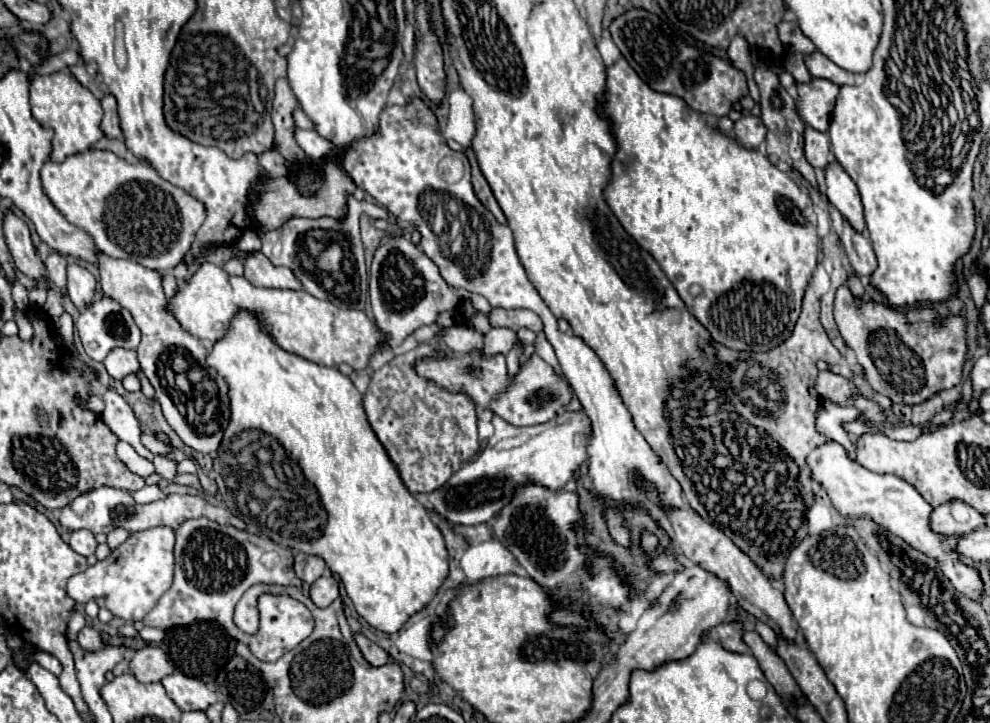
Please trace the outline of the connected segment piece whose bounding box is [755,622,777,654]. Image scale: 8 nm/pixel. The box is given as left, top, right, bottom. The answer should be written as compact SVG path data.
M758 622L755 628L756 632L760 634L764 642L774 650L774 653L777 654L776 652L776 635L774 631L765 623L763 622Z

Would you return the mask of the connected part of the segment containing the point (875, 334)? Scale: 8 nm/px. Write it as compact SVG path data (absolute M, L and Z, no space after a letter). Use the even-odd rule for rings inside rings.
M842 284L834 298L834 320L844 342L856 352L866 382L894 404L914 406L960 382L966 356L966 322L960 316L944 318L938 326L938 314L932 308L904 314L884 304L856 302L848 286ZM904 348L914 352L914 356L904 356Z

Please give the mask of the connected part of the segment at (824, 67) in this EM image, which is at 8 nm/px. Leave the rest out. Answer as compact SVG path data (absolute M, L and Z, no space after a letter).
M812 52L808 56L804 56L804 62L806 62L806 68L808 72L814 76L814 78L826 78L838 86L844 86L844 84L854 84L854 74L836 66L832 60L828 60L822 52Z

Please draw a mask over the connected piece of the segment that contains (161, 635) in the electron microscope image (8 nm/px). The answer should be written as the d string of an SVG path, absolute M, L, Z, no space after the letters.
M145 626L138 632L138 636L146 642L159 643L165 638L165 632L154 627Z

